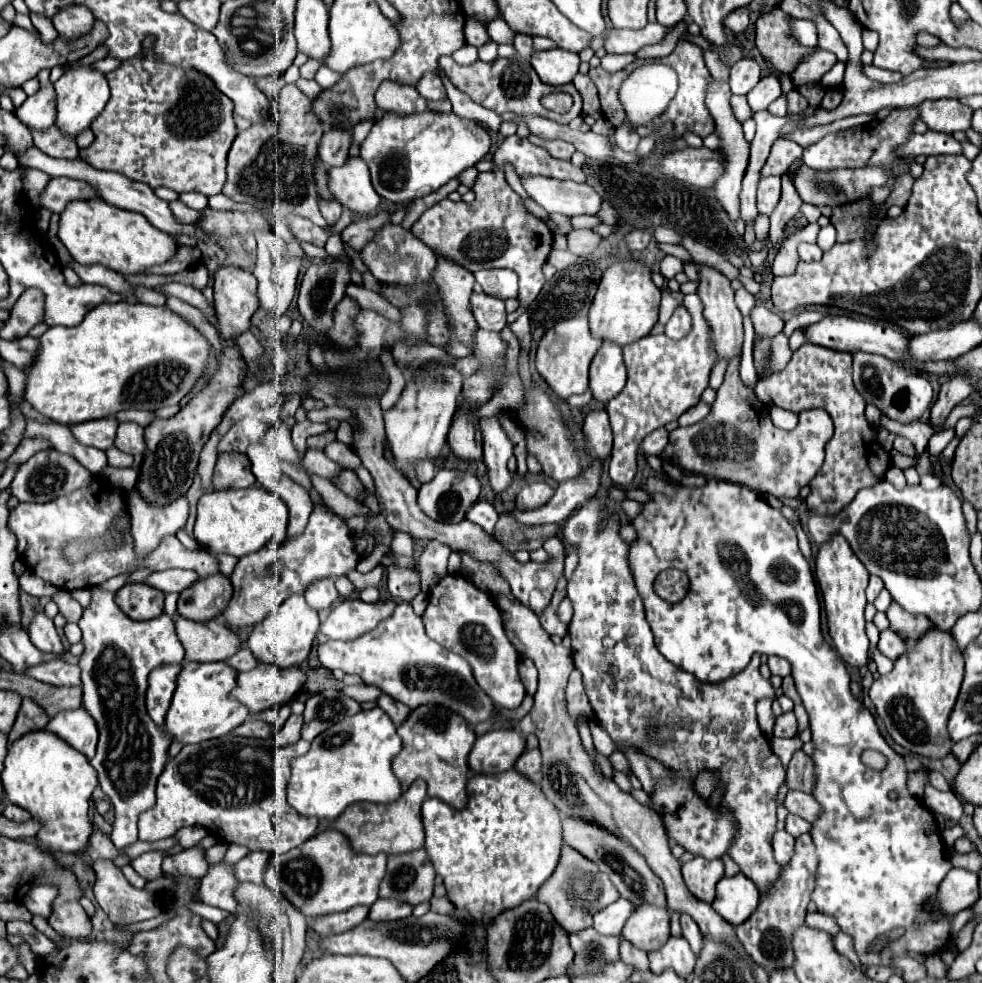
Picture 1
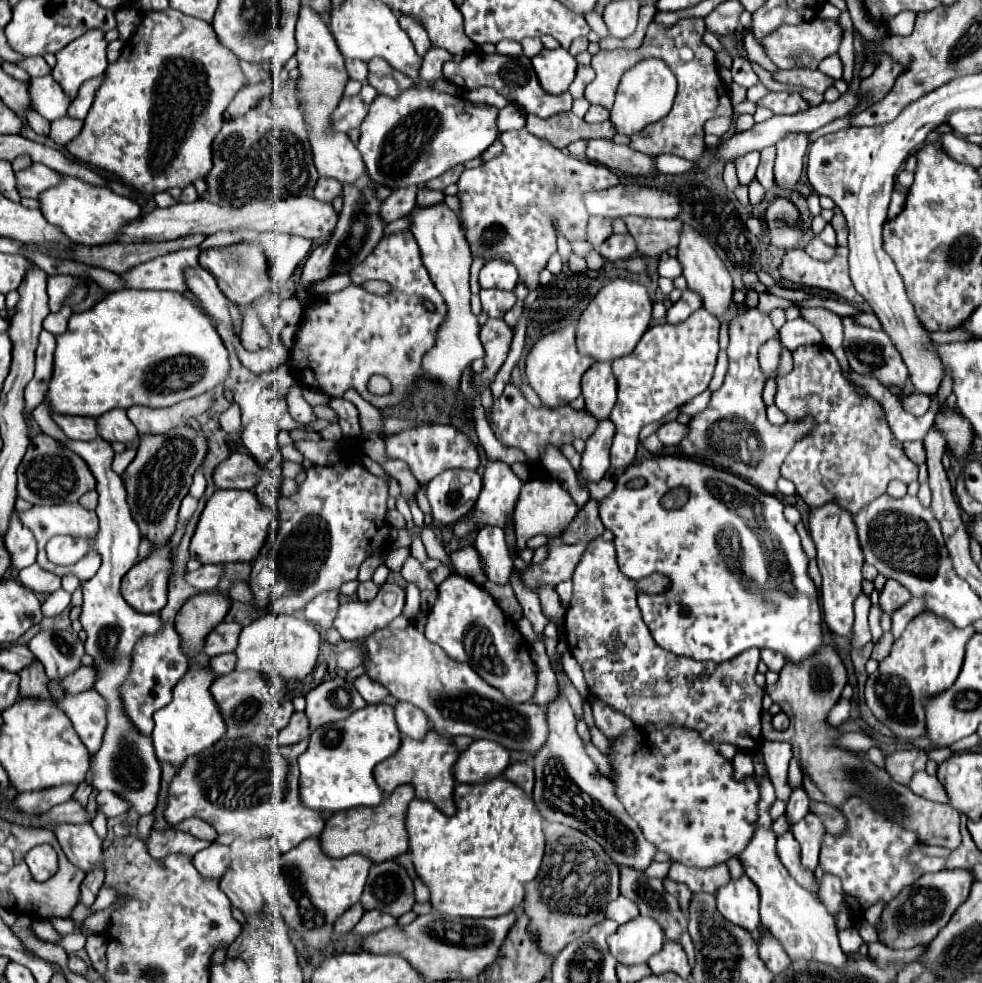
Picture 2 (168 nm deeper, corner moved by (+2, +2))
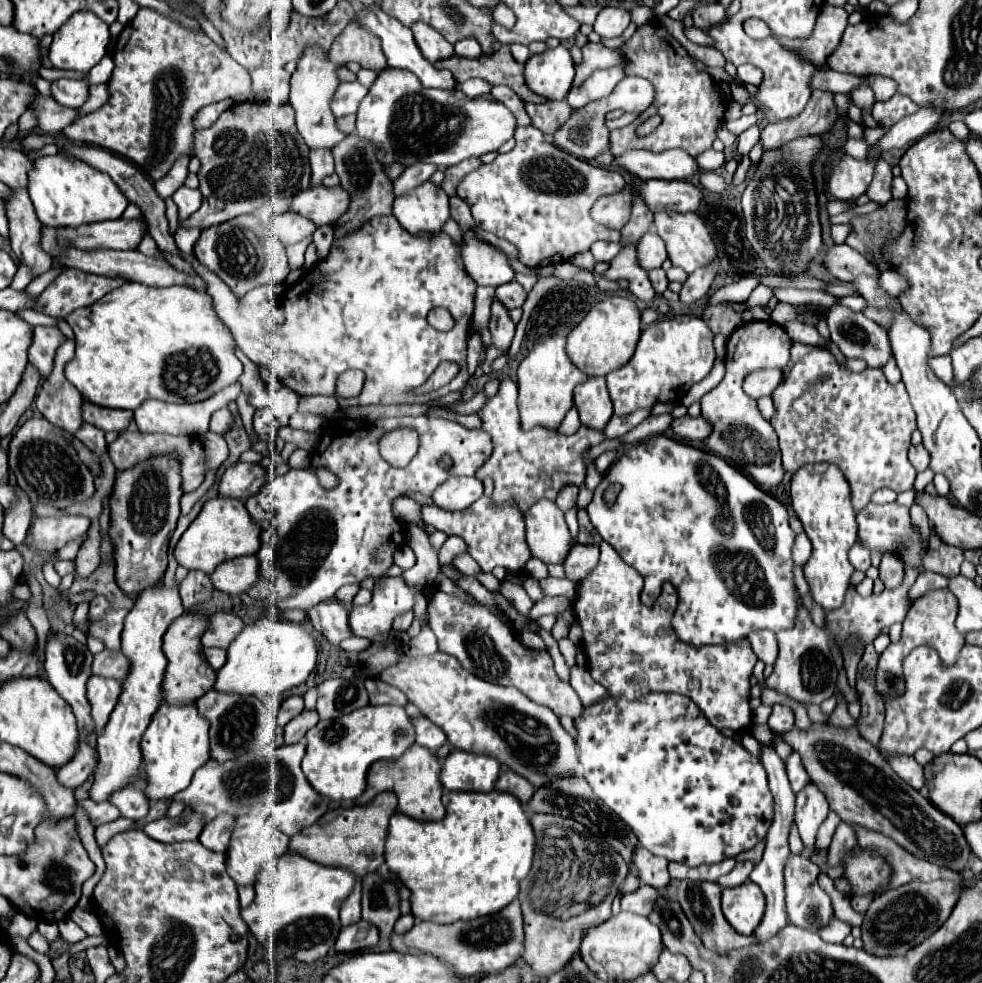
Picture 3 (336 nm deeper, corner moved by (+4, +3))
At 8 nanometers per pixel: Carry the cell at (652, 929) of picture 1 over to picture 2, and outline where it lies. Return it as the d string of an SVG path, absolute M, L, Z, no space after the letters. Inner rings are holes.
M637 916L627 924L621 924L613 936L609 936L609 952L621 964L647 962L661 950L665 934L653 918Z

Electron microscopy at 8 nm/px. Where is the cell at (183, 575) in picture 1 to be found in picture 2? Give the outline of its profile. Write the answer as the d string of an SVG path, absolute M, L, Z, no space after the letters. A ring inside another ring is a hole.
M205 564L205 566L201 566L201 568L195 570L195 572L187 572L185 580L187 580L191 586L195 586L197 590L201 590L201 592L211 592L211 590L217 588L223 572L225 572L225 570L223 570L223 564L213 564L213 566Z

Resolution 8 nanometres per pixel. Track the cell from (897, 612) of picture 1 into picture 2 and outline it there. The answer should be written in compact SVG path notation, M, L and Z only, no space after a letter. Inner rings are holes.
M891 578L885 582L881 594L879 594L879 604L881 608L891 614L895 612L899 606L903 606L907 600L911 598L909 590L905 590L905 586L901 586L901 582L893 582Z

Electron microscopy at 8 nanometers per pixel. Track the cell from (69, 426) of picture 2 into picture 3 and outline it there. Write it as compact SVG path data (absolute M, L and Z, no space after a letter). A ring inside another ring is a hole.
M65 339L61 343L55 357L55 369L51 377L43 381L41 391L35 397L35 405L47 421L75 435L83 425L83 397L79 397L79 391L71 389L71 385L67 385L67 379L63 377L63 367L67 361L71 361L73 349L75 343L71 339Z

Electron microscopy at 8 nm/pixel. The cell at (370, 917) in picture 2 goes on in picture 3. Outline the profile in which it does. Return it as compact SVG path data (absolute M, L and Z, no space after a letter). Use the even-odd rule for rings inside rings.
M361 919L359 923L341 929L335 949L337 951L357 951L357 949L373 947L377 945L377 941L379 941L379 929L373 923Z

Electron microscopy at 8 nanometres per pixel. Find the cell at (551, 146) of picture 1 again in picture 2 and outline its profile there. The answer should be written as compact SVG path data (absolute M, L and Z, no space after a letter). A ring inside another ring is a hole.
M573 112L555 114L553 118L537 118L535 114L527 114L527 130L529 130L531 134L539 136L539 138L549 140L549 142L551 142L555 148L559 148L559 150L567 148L569 142L575 142L575 140L579 140L579 138L595 138L597 134L599 134L601 138L609 138L609 136L615 134L615 130L613 130L613 126L611 126L609 122L599 124L599 126L597 126L597 124L587 124L583 118L577 118Z

